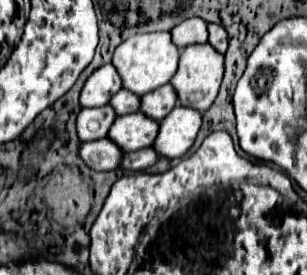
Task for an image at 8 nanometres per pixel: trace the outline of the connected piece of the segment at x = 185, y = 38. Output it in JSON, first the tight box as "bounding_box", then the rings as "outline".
{"bounding_box":[171,16,209,48],"outline":[[[199,16],[187,18],[187,20],[183,20],[181,24],[177,24],[171,30],[171,36],[173,36],[173,42],[179,48],[185,48],[189,44],[203,44],[209,38],[207,22],[203,18],[199,18]]]}

